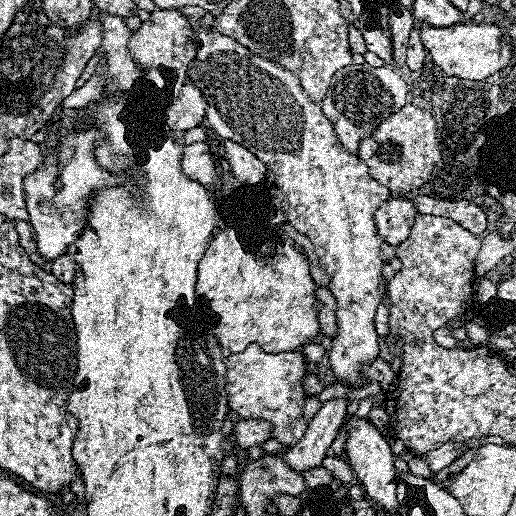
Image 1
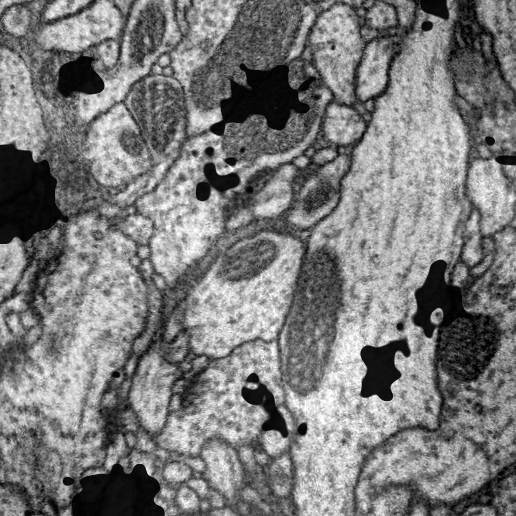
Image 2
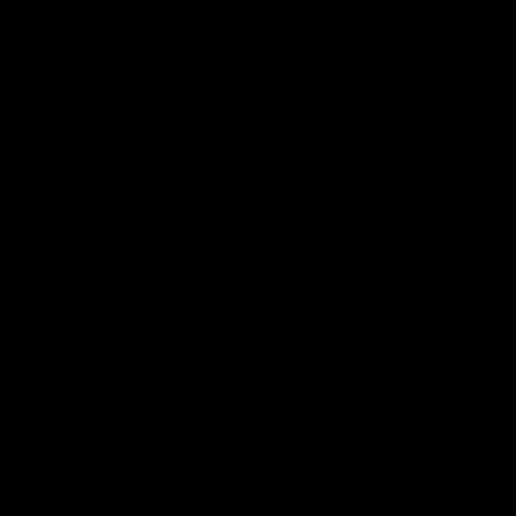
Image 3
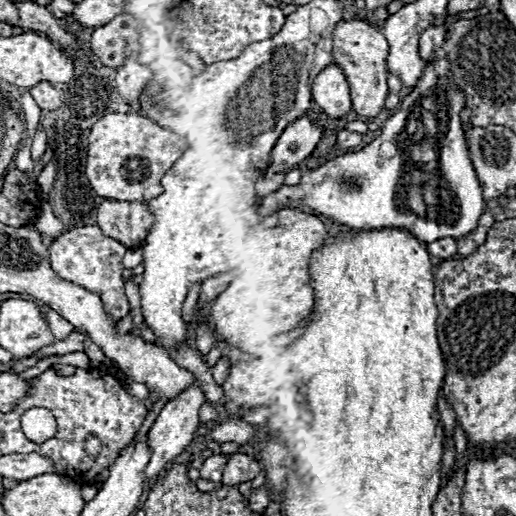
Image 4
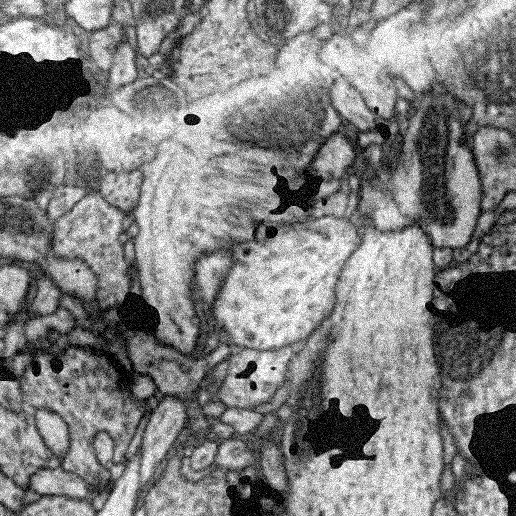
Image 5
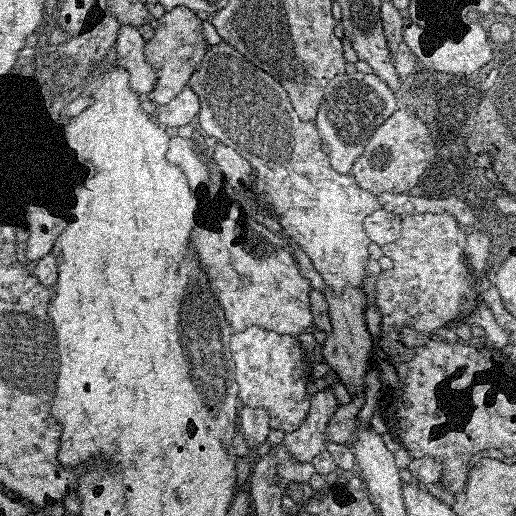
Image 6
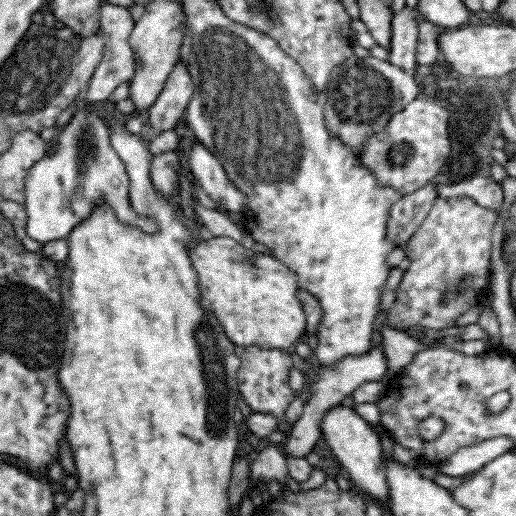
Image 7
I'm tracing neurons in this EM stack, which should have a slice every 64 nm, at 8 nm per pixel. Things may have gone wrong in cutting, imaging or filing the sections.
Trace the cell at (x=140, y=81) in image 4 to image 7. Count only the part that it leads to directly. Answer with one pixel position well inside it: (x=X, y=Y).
(x=404, y=26)

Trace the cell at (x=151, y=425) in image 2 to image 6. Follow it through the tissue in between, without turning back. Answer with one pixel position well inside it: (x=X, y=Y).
(x=243, y=108)

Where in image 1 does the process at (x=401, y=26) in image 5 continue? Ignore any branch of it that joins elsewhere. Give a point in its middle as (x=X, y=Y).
(x=115, y=70)

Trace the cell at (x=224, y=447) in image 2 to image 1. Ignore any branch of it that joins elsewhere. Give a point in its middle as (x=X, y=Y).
(x=309, y=452)

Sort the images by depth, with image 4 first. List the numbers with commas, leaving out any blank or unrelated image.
4, 5, 7, 1, 6, 2

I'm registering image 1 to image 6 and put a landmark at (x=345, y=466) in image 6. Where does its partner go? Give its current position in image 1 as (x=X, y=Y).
(x=344, y=481)

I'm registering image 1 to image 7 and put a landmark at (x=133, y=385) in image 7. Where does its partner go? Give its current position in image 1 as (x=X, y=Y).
(x=125, y=400)

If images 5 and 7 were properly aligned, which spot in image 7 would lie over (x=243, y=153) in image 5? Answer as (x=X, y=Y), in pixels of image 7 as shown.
(x=283, y=196)

